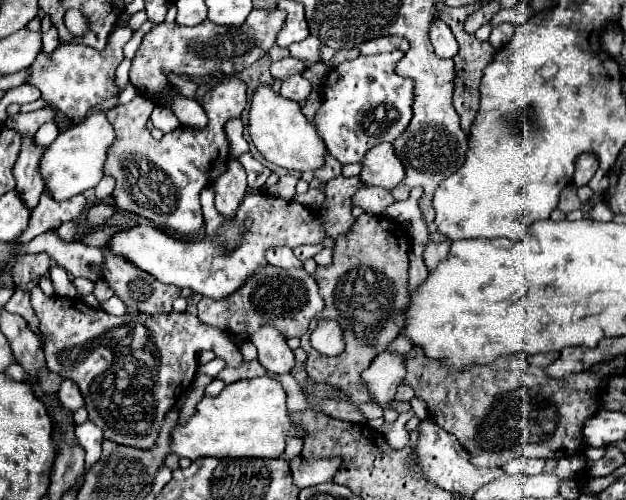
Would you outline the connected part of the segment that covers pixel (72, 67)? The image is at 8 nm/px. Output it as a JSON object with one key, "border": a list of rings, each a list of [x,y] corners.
{"border":[[[116,27],[110,33],[110,39],[106,43],[108,47],[104,47],[102,51],[80,43],[60,43],[50,55],[40,51],[36,61],[30,65],[30,75],[26,83],[34,85],[42,93],[42,99],[46,103],[62,111],[66,117],[80,121],[94,105],[120,95],[120,89],[114,81],[114,71],[124,59],[122,47],[130,41],[130,37],[132,37],[130,27]]]}

